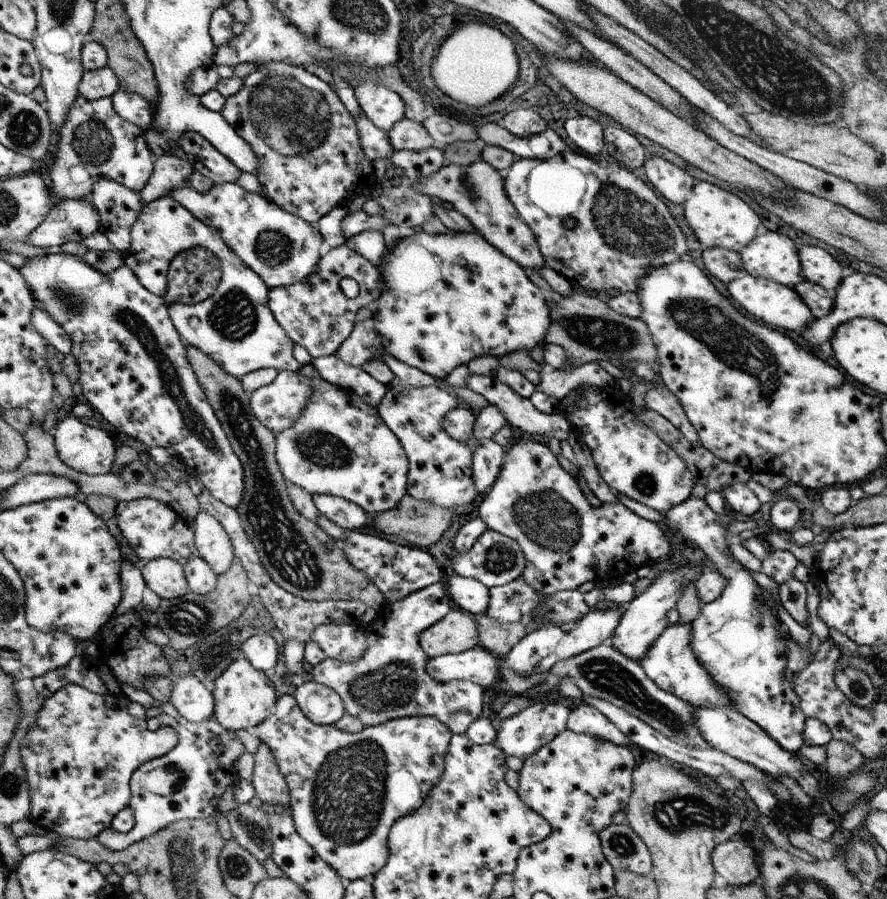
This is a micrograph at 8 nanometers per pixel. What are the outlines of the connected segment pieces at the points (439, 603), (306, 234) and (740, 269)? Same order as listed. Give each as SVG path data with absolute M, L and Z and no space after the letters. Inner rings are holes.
M441 582L413 592L398 602L385 603L375 615L371 615L373 621L364 626L368 642L364 656L354 664L326 658L310 670L313 680L332 688L342 698L346 714L358 718L365 727L378 726L399 718L432 716L436 720L440 720L442 724L446 724L452 734L464 734L472 722L478 720L482 714L483 688L470 681L454 679L440 682L434 680L426 668L430 657L422 650L419 642L420 634L444 618L452 608L454 608L454 604Z
M226 183L213 184L212 188L204 194L196 192L196 189L190 186L184 186L184 188L176 188L171 196L192 214L195 214L198 220L204 221L204 224L208 224L210 228L218 230L220 236L223 236L224 244L227 244L228 248L231 248L232 252L235 252L236 256L239 256L240 260L248 265L248 268L257 272L269 289L292 286L302 282L320 264L325 249L323 236L317 224L310 224L299 216L292 216L292 213L284 212L280 205L277 205L275 201L270 201L265 195L248 192L238 183Z
M705 248L702 260L706 270L728 284L733 280L742 278L747 272L742 264L741 251L730 248Z

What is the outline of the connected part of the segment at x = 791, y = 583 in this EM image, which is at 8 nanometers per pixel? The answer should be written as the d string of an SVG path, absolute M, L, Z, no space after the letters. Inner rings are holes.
M792 578L779 585L779 597L784 609L800 626L810 628L806 596L808 596L808 592L806 592L805 582L800 582L798 579Z

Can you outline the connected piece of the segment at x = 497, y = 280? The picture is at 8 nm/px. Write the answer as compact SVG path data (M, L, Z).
M421 230L421 232L418 231L410 234L410 236L402 236L394 247L386 250L379 269L382 278L384 278L384 290L382 290L380 298L372 305L374 315L370 322L373 324L374 330L380 334L384 350L397 361L403 362L412 368L417 368L437 380L446 378L458 366L467 366L468 362L480 356L495 356L499 358L519 350L530 352L535 346L544 346L546 344L546 333L548 328L550 328L550 312L540 288L528 278L526 271L519 264L516 264L516 262L510 260L497 248L494 248L492 244L476 231L454 232L451 235L444 235L428 234Z

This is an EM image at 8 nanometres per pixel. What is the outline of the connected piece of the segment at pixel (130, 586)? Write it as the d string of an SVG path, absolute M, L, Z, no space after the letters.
M123 558L120 568L122 569L123 602L116 608L115 616L132 612L142 602L142 594L146 590L141 567Z

